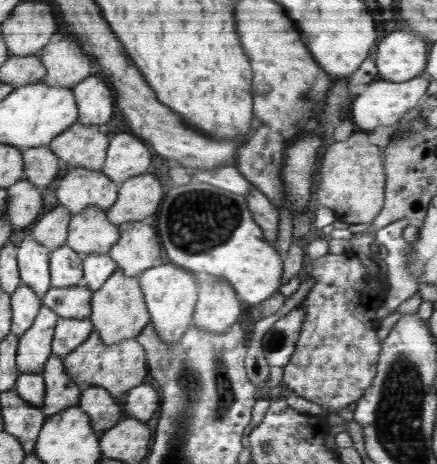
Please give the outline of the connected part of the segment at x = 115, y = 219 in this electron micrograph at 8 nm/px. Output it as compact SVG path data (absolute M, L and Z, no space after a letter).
M152 171L133 177L120 184L116 202L106 209L107 216L115 225L143 221L157 212L164 195Z

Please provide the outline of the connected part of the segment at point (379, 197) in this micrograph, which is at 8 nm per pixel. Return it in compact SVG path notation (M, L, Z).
M362 131L353 132L348 140L335 142L321 155L320 164L315 176L315 183L318 187L314 191L314 195L322 206L334 211L336 220L341 220L346 222L346 224L371 223L384 206L385 178L380 149L371 144L368 136L362 134Z

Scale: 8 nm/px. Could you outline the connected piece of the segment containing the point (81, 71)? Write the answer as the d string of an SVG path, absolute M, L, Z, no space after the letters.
M67 36L59 42L47 44L34 55L46 66L44 82L48 85L74 89L92 70L92 60Z

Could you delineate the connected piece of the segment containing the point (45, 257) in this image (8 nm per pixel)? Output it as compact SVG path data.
M26 235L17 247L17 265L22 283L30 285L40 301L51 290L51 253L32 235Z

